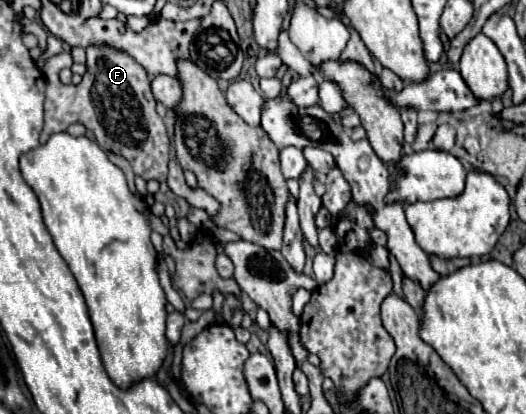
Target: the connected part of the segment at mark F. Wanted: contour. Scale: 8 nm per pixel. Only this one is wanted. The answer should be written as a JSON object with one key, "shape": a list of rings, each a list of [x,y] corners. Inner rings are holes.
{"shape":[[[88,45],[86,55],[88,71],[80,85],[64,85],[56,77],[46,77],[44,129],[40,143],[46,143],[52,133],[66,131],[72,123],[82,123],[96,135],[98,145],[104,147],[104,151],[126,157],[136,175],[160,183],[166,181],[170,141],[164,121],[156,113],[156,99],[152,97],[146,69],[136,59],[110,45]]]}

